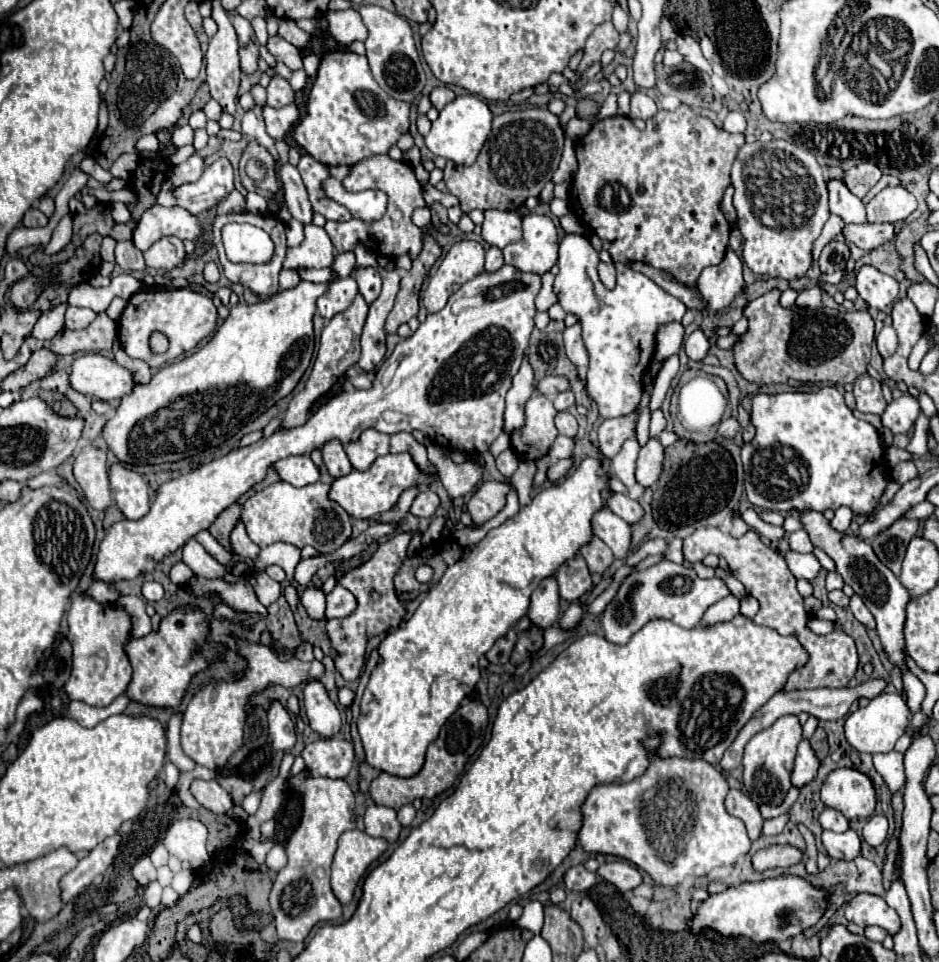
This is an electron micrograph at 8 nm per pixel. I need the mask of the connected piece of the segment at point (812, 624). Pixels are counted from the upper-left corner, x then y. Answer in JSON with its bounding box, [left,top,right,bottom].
[807,618,833,634]

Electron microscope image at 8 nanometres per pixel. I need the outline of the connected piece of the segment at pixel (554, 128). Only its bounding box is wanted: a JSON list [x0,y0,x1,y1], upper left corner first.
[443,108,565,214]

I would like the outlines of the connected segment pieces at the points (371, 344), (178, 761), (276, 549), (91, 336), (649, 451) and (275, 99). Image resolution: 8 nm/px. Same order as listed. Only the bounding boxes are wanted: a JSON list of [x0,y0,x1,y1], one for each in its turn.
[[359,270,399,372],[167,715,195,772],[255,542,301,582],[43,314,117,356],[637,438,663,486],[267,76,295,106]]

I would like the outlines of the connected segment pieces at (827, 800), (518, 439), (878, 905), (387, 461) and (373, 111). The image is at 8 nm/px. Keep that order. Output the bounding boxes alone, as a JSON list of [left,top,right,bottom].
[[821,768,877,820],[511,394,557,460],[845,894,901,936],[329,452,437,520],[293,52,411,166]]

